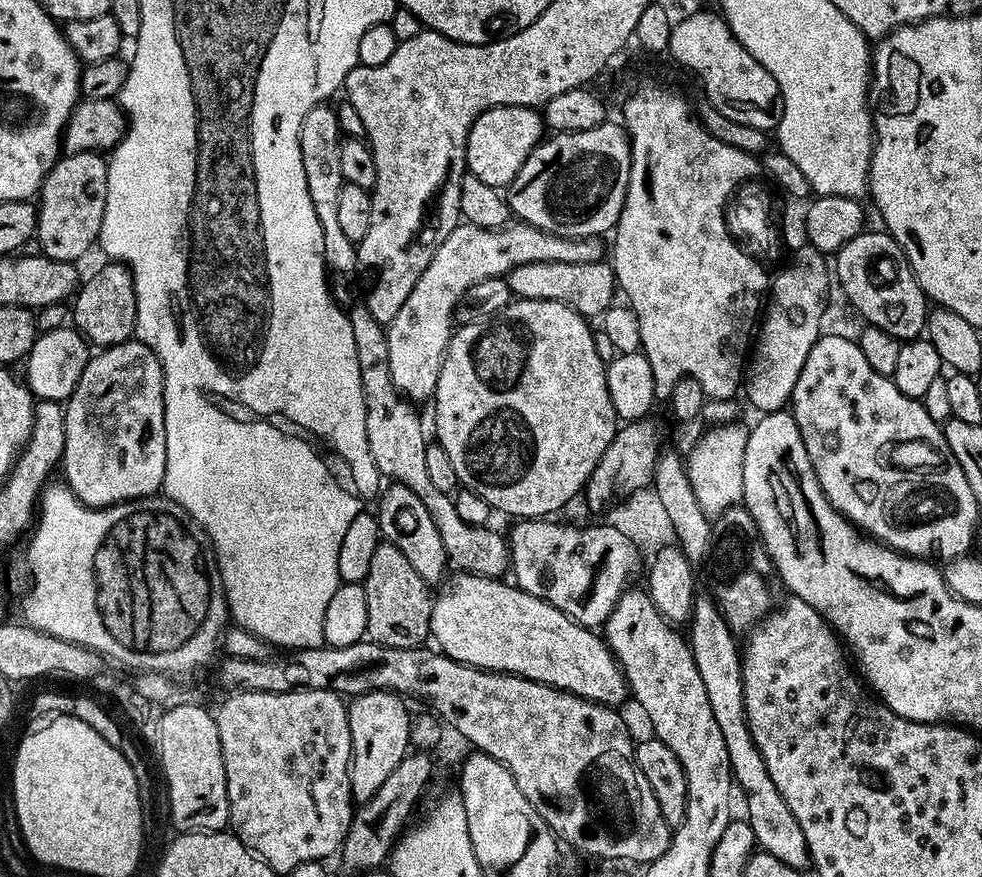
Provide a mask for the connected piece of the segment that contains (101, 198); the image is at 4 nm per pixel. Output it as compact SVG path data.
M83 152L73 156L61 155L56 165L48 171L44 185L38 193L35 239L39 240L43 255L55 260L80 262L91 248L97 247L102 230L102 214L106 210L108 189L108 162L99 152Z

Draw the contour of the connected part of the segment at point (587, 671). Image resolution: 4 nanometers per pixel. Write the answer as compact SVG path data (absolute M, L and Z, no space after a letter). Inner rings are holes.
M461 571L455 575L452 581L449 579L439 589L440 596L438 592L433 599L430 614L431 639L436 639L435 647L445 656L459 664L482 668L485 672L507 672L509 676L521 676L539 684L548 684L596 704L620 706L624 696L626 700L629 691L628 685L624 683L624 673L620 671L620 665L605 644L603 635L591 628L583 628L562 614L562 610L550 606L550 602L516 587L515 583L508 581L507 584L507 579Z

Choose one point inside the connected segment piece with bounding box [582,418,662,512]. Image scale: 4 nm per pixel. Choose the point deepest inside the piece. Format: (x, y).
(629, 463)

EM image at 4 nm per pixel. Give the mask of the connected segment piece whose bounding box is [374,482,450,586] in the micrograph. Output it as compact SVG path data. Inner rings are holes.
M392 482L379 493L379 504L380 509L375 509L374 515L380 523L381 537L398 546L398 550L402 550L406 558L410 558L410 566L418 570L418 574L428 585L439 585L445 579L444 571L449 571L450 565L446 546L442 546L442 538L438 534L438 526L434 526L434 518L430 518L430 510L426 510L422 498L418 498L418 494L410 490L410 486Z

